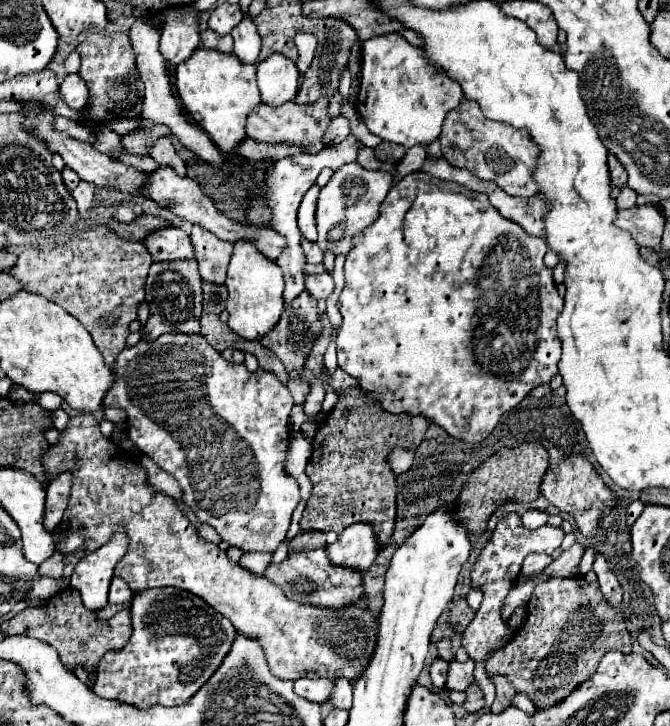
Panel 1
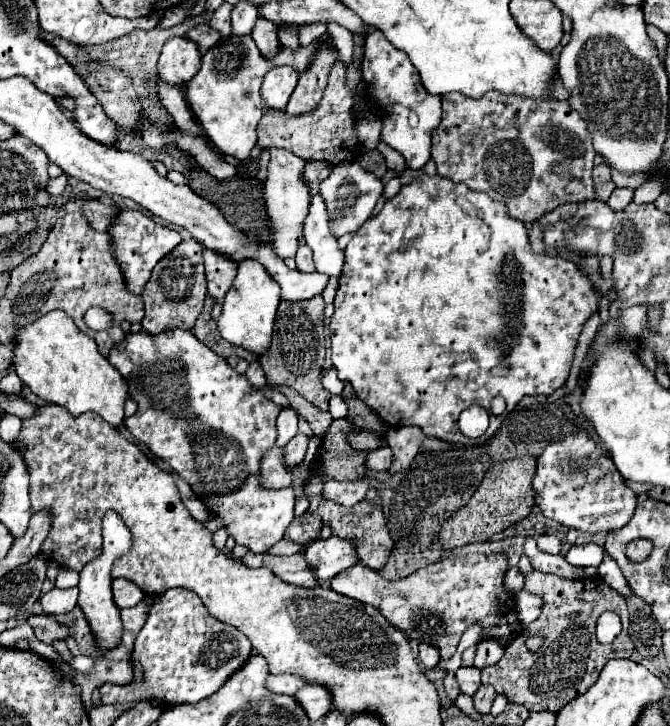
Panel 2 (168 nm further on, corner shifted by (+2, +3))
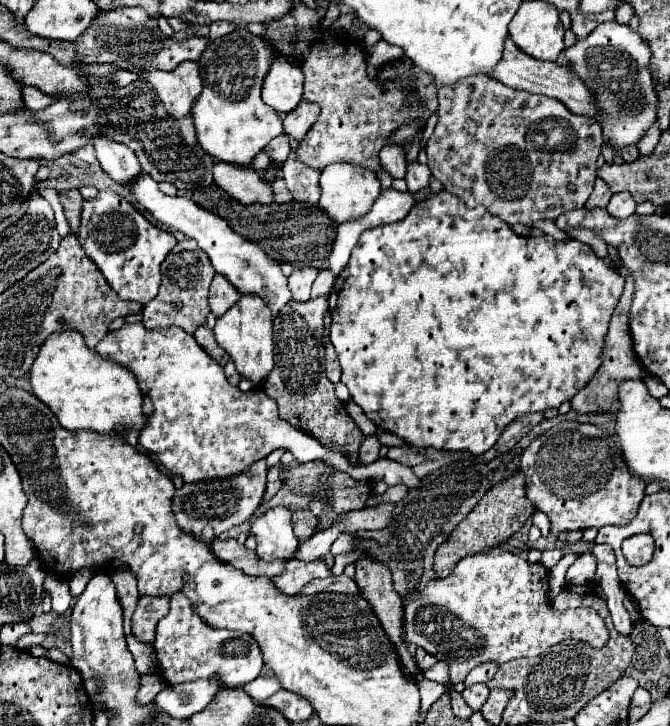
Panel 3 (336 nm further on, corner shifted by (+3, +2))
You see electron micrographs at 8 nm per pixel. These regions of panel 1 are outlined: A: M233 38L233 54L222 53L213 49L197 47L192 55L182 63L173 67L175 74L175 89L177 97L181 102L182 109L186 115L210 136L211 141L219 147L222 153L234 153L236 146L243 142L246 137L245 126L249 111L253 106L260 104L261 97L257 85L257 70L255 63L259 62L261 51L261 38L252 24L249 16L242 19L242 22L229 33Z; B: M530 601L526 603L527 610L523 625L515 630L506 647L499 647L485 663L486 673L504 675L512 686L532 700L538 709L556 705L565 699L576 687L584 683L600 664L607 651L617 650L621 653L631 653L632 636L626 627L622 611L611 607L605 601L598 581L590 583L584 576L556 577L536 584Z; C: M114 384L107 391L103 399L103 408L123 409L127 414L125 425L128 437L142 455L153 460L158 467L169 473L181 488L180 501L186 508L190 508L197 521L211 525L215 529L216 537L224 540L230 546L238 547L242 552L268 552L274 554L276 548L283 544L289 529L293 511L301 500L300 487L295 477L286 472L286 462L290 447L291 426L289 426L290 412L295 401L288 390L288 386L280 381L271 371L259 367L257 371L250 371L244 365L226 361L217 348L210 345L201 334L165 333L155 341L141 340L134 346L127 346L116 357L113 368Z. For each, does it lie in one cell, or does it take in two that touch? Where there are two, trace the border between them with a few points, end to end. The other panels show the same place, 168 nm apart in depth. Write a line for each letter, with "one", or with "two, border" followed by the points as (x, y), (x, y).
A: two, border (232, 54), (245, 65), (254, 66)
B: one
C: one

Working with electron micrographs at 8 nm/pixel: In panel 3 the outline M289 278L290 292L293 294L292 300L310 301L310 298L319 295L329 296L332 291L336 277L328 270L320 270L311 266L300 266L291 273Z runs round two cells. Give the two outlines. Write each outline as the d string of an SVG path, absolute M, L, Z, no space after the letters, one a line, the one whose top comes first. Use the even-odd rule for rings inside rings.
M300 266L291 273L289 278L290 292L293 294L292 300L310 301L312 294L312 283L319 273L320 269L311 266Z
M320 270L315 282L312 283L312 294L310 298L319 297L319 295L329 296L329 292L332 291L333 283L335 283L336 277L328 270Z

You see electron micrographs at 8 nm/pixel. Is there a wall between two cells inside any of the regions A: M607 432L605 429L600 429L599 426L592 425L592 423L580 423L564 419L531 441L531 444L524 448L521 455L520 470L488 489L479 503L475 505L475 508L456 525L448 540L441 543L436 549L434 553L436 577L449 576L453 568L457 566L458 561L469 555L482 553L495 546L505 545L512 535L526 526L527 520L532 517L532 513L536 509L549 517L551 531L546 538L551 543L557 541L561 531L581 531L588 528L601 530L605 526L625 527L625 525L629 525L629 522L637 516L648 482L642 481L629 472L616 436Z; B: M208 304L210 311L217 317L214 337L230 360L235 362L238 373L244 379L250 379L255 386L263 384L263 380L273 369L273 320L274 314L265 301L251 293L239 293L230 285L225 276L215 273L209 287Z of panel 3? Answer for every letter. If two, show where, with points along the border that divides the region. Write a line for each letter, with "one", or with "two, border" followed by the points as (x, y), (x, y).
A: two, border (519, 471), (525, 478), (524, 489), (526, 497), (535, 509)
B: two, border (241, 294), (223, 314), (217, 317)

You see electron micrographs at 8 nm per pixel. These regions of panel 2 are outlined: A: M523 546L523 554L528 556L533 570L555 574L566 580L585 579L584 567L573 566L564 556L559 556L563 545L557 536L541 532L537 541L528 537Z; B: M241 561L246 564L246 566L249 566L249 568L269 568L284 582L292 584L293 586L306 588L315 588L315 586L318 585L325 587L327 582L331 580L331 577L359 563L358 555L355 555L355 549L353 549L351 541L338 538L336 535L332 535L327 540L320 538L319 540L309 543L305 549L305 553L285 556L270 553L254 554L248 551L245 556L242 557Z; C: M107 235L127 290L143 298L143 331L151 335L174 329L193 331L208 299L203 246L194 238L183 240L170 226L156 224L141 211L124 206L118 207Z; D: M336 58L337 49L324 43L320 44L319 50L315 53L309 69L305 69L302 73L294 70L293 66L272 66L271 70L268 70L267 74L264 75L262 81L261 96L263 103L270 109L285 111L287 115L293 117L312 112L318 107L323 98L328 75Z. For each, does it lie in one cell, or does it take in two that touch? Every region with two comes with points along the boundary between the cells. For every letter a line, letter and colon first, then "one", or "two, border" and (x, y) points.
A: two, border (537, 541), (536, 545), (540, 549), (547, 553), (558, 555)
B: two, border (305, 553), (306, 565), (314, 573), (318, 584)
C: two, border (182, 239), (153, 266), (149, 280), (145, 284), (141, 295)
D: two, border (299, 73), (297, 83), (287, 101), (285, 110)

